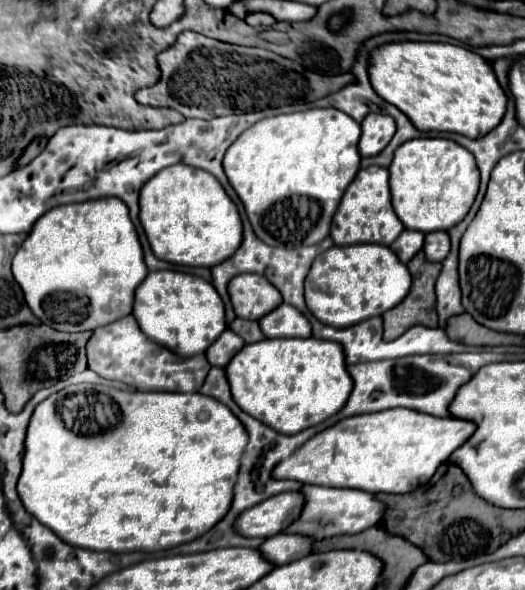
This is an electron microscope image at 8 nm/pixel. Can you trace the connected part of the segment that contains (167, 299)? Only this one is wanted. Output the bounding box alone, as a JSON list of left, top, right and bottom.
[132,271,226,355]

